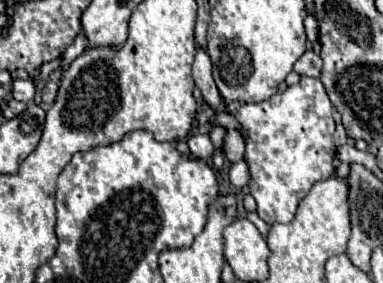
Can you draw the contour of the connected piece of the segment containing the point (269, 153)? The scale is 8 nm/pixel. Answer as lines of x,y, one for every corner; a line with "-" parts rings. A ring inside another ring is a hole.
301,76
297,86
289,86
283,94
277,92
265,102
243,104
235,116
247,130
245,160
251,172
249,190
257,202
259,216
269,226
275,222
289,224
309,188
319,180
331,178
335,172
333,104
327,98
325,86
319,78

